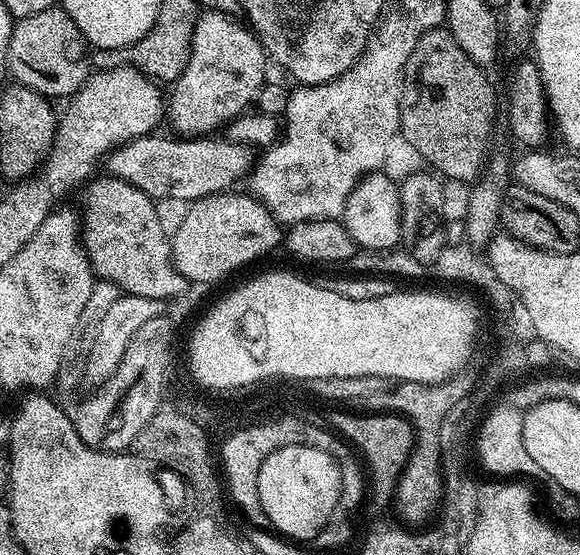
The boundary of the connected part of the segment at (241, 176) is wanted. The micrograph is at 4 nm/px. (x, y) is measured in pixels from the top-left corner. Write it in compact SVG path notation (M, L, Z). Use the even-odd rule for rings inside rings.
M176 135L160 136L139 137L113 149L106 158L107 172L138 187L138 191L160 203L191 203L231 190L235 181L243 182L252 172L254 149L251 145L239 145L220 135L192 135L187 139Z

